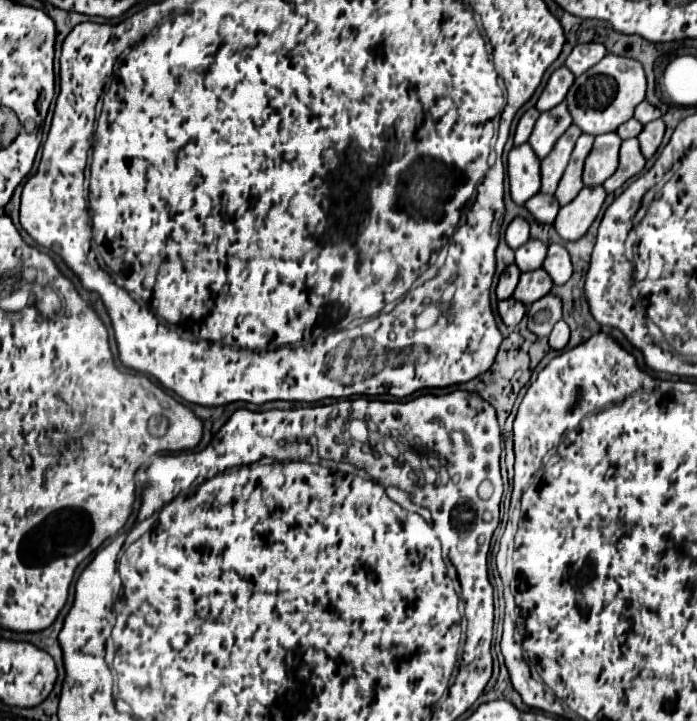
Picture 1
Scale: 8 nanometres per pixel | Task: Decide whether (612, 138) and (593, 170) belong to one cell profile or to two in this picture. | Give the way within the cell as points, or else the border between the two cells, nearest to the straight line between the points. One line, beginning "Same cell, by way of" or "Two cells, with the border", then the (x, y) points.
Same cell, by way of (600, 151)

